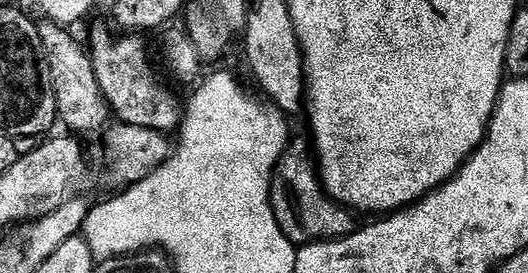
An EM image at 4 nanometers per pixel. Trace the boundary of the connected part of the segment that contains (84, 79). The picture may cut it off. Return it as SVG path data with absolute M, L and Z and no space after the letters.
M41 22L37 24L37 29L39 30L39 38L43 42L43 50L45 51L45 57L47 58L47 66L51 70L51 86L55 90L55 102L57 103L57 119L63 125L66 124L68 131L73 134L81 134L77 132L101 132L104 133L106 129L110 127L111 124L111 113L109 111L109 103L107 102L105 95L103 94L103 90L99 86L99 78L95 78L95 70L93 69L93 57L87 51L86 45L84 43L81 44L76 40L75 37L72 36L70 29L68 27L62 26L60 24L51 24L48 22Z

